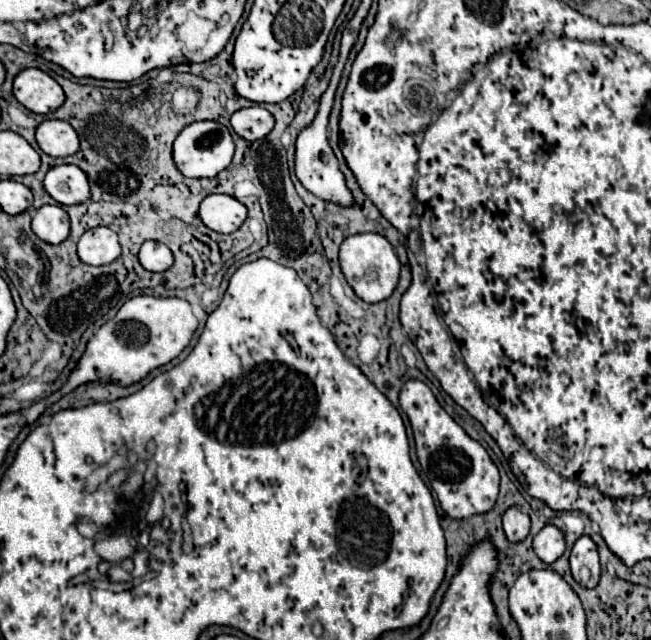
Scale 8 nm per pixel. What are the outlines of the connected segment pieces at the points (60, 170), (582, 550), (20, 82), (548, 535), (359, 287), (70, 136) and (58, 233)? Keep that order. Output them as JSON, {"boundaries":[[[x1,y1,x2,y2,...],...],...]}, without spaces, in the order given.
{"boundaries":[[[73,164,53,166,45,176,45,190,59,204,81,204,89,198,87,176]],[[581,536,575,542,569,562,575,582,579,582,583,588,595,588,599,584,599,554,595,542,589,536]],[[39,68,21,70,13,80,13,96,29,112,47,114,65,102,61,86]],[[547,524,533,540,535,554,545,562,553,564,563,552,565,552,565,538,561,530,557,530,553,524]],[[355,234,347,236,339,248,339,264,347,284,355,290,355,294,365,302,381,302,385,296,391,296,393,288,399,280,399,258,393,252,387,238,381,234]],[[63,120,41,122,37,126,35,138,37,138,39,148,53,158,71,156,79,150,79,140,77,140,75,130,71,128,69,122,63,122]],[[41,206,31,218,31,230,47,244,61,244,69,236,69,216,61,206]]]}

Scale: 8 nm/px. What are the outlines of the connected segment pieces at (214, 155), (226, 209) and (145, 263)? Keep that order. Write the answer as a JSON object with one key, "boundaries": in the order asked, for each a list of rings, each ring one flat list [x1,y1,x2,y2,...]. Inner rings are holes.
{"boundaries":[[[193,122,181,130,173,142,173,162,185,178,215,178,221,170,231,164,233,158,233,138,229,130,219,122]],[[209,194,199,206,199,218,213,232,231,234,245,222,247,208,233,196]],[[149,240,139,250,139,262,149,272,165,272,173,266,173,254,165,244]]]}

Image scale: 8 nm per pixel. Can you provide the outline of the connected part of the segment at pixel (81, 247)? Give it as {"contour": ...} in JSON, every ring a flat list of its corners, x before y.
{"contour":[[105,226,87,230,77,244,79,260,89,266,111,264,119,254,121,254,121,246,117,234]]}

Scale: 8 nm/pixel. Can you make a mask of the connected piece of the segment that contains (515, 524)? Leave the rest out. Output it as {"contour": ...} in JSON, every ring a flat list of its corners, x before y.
{"contour":[[509,508,503,514,503,532,509,542,521,542,529,534,529,516,519,508]]}

